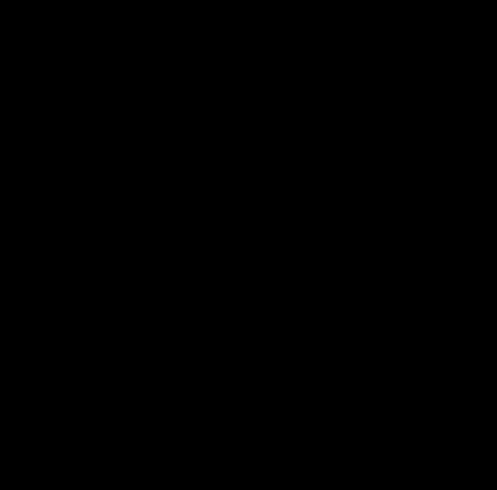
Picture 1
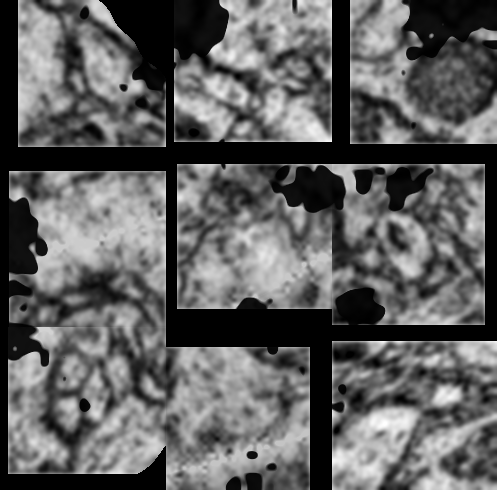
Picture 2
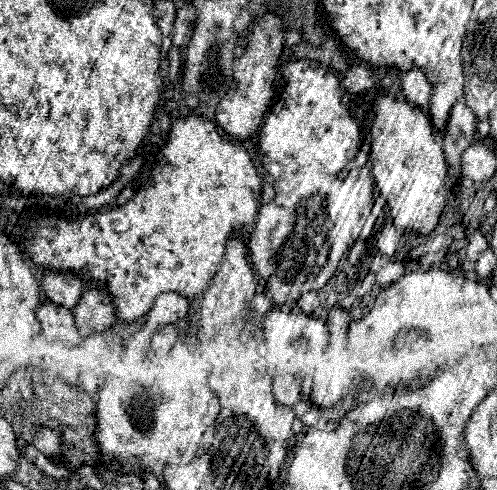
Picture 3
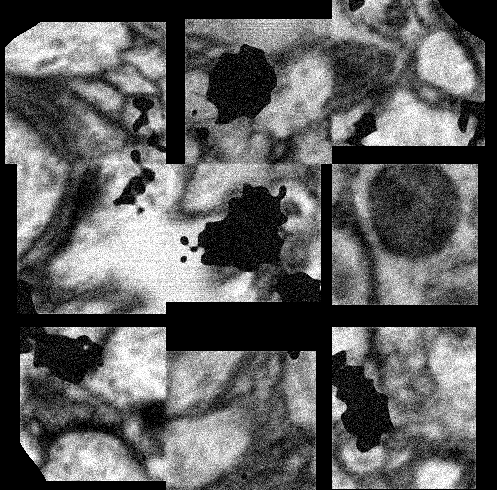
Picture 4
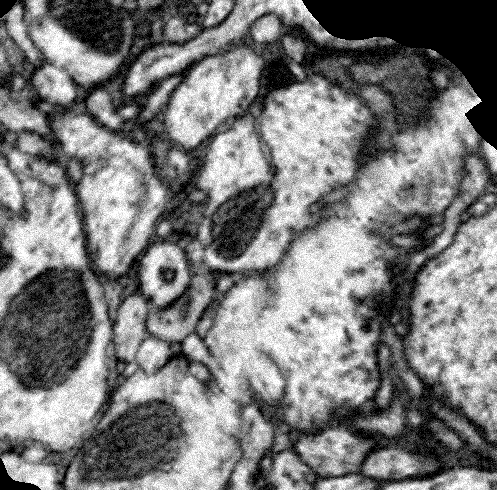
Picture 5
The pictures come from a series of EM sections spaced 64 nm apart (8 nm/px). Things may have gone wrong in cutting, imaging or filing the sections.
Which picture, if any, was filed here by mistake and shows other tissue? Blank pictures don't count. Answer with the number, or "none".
none

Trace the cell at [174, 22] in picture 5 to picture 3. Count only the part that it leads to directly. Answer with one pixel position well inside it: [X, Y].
[479, 163]

